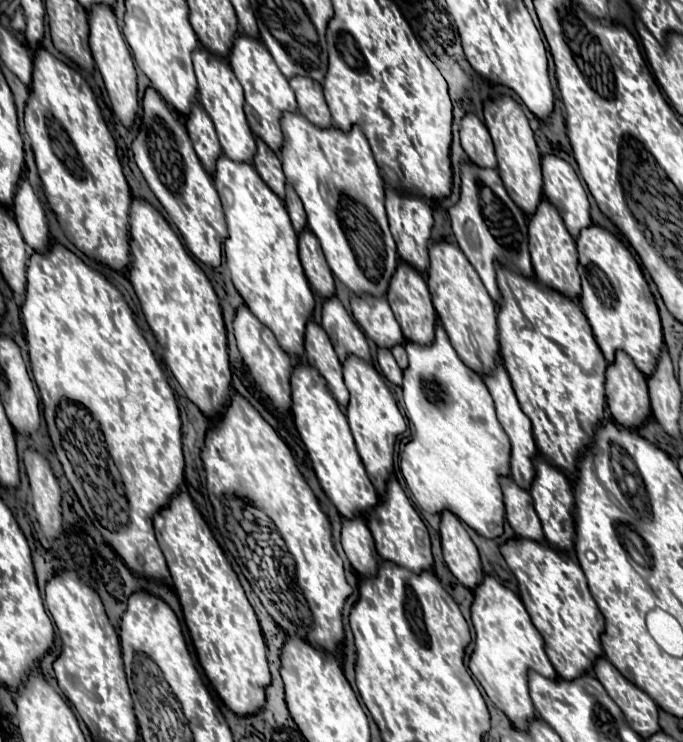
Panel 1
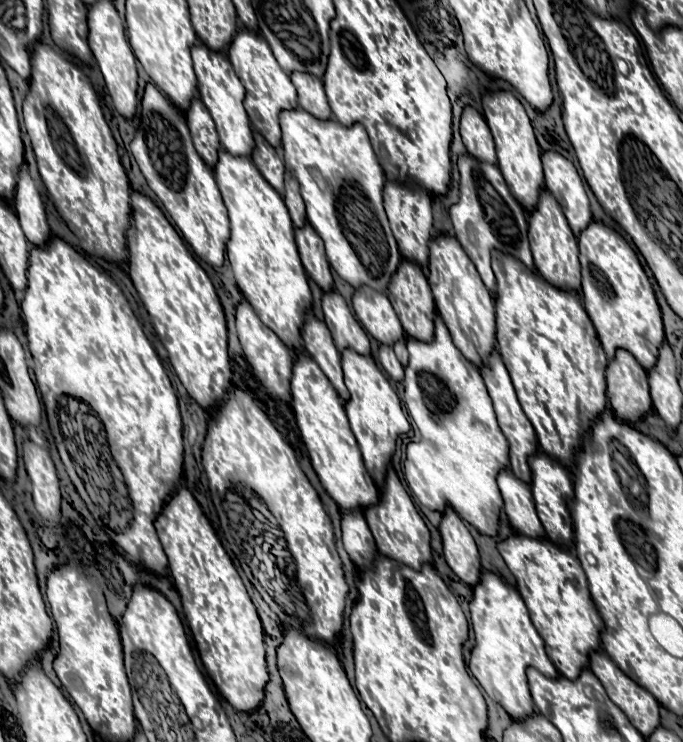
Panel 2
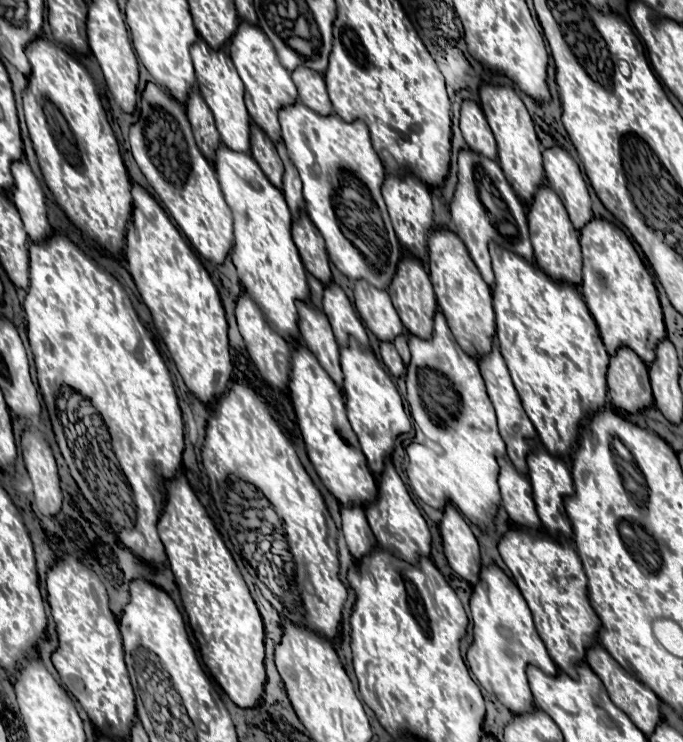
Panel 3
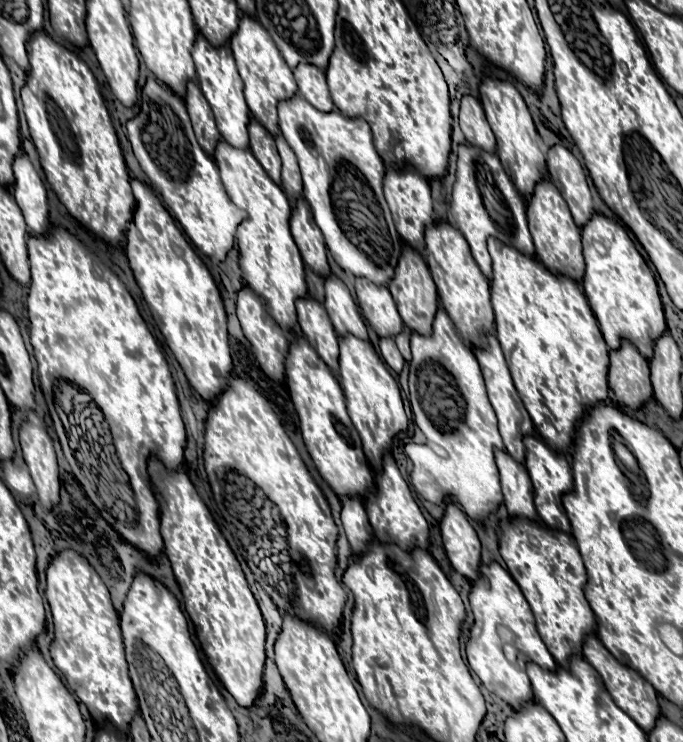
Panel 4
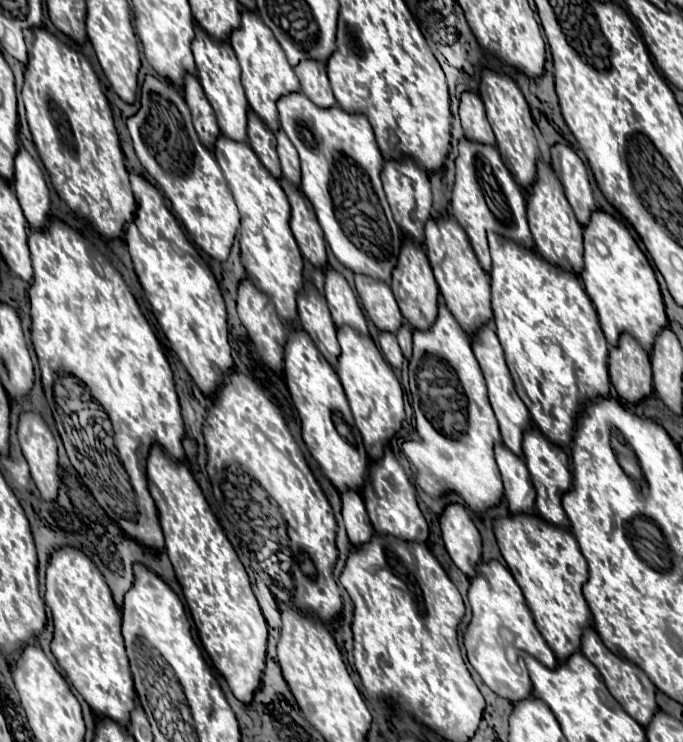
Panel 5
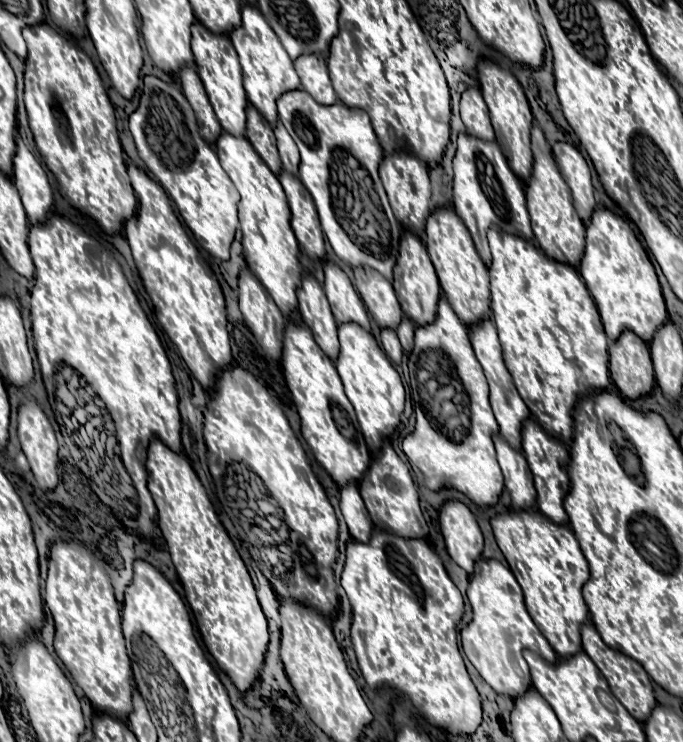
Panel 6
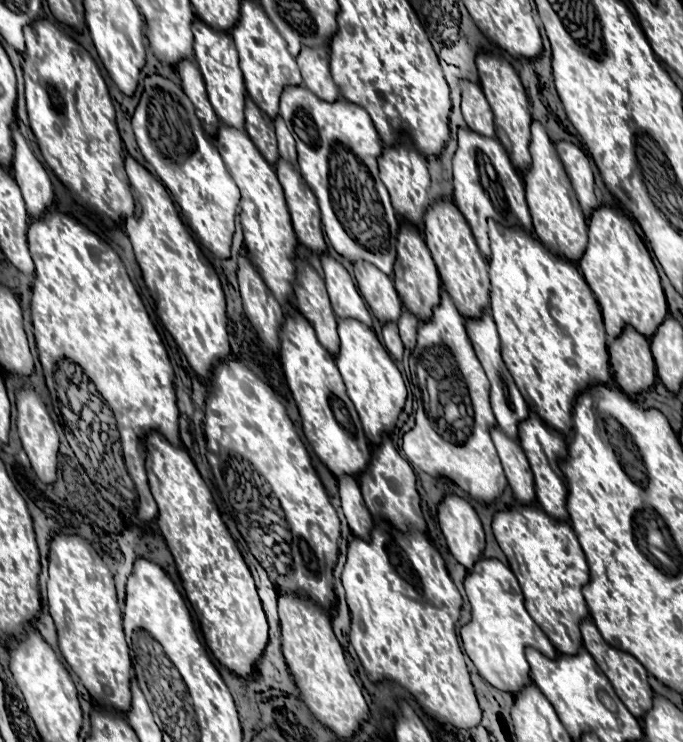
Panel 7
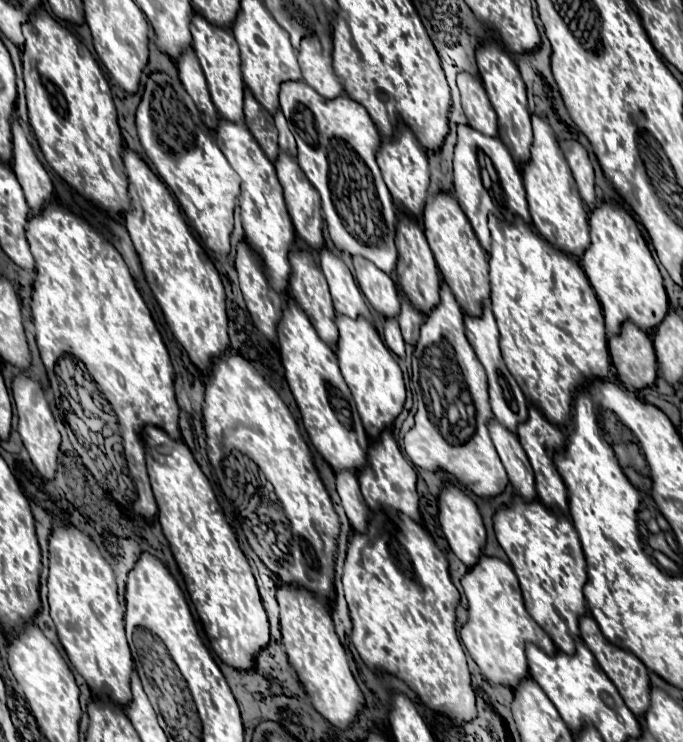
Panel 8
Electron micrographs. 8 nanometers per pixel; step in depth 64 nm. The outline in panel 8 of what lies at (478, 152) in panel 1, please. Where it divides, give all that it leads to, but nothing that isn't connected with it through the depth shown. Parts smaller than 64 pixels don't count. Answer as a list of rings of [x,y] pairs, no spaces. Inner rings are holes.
[[[468,72],[458,74],[458,88],[462,92],[462,106],[468,118],[468,126],[476,128],[486,136],[498,134],[498,118],[496,112],[482,88],[482,82]]]

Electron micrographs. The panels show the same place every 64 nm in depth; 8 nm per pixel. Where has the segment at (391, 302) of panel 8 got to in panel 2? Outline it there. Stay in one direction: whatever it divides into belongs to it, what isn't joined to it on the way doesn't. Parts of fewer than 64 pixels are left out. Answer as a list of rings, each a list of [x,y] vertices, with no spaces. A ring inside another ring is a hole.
[[[356,288],[352,298],[354,312],[360,324],[382,344],[394,344],[404,336],[404,328],[386,294],[372,288]]]

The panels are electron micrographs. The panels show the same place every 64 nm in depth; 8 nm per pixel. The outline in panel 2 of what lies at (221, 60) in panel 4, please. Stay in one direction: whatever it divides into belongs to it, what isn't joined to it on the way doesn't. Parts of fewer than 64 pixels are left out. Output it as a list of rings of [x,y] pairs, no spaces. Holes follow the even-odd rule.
[[[196,44],[192,48],[192,58],[194,58],[196,76],[198,76],[198,92],[216,122],[216,130],[218,130],[222,148],[226,152],[230,152],[232,156],[250,156],[254,150],[254,138],[252,138],[248,114],[242,104],[244,86],[238,80],[228,56],[224,52],[214,52],[214,50],[206,48],[204,44]]]

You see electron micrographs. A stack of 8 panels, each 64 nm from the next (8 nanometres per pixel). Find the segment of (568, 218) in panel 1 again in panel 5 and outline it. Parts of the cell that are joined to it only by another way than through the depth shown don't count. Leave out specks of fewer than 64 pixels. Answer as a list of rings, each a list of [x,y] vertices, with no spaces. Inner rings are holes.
[[[554,144],[552,146],[552,168],[564,184],[566,198],[572,204],[578,222],[588,224],[596,206],[592,198],[586,164],[580,160],[580,156],[570,146]]]

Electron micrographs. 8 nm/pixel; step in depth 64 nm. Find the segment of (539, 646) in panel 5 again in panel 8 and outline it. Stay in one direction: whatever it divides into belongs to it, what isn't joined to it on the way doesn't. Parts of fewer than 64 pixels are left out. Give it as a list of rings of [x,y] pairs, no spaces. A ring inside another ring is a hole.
[[[482,556],[462,578],[462,588],[468,598],[468,620],[460,630],[460,638],[488,682],[516,688],[522,678],[528,676],[528,662],[524,654],[526,642],[538,644],[544,652],[556,652],[550,636],[526,612],[518,578],[506,562]]]

